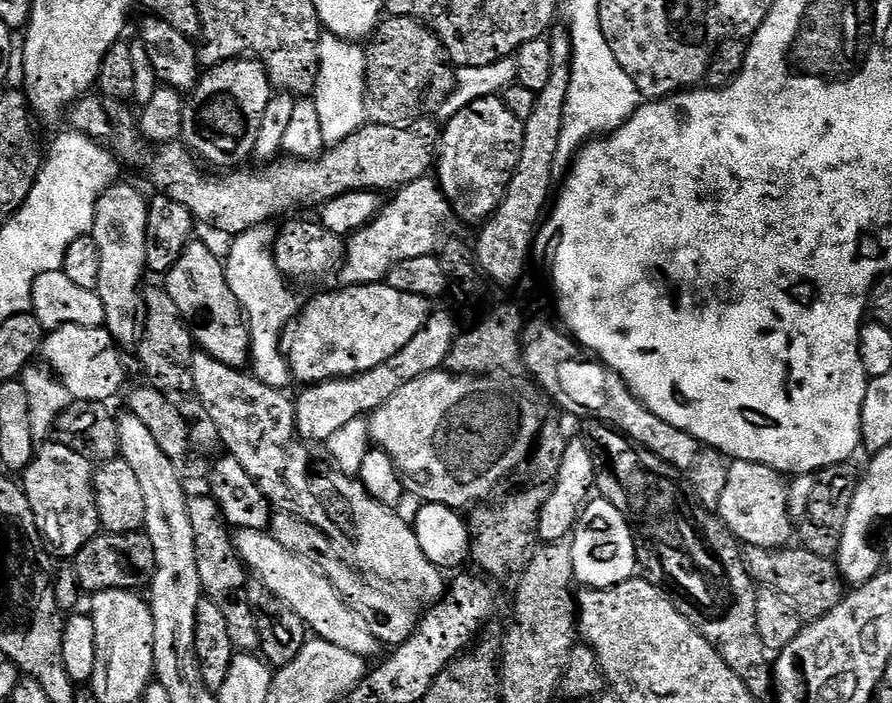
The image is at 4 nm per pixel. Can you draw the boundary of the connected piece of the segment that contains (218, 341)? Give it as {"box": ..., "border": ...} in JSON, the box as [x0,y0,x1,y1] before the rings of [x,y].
{"box":[166,238,250,369],"border":[[[199,238],[193,239],[167,272],[166,280],[166,291],[174,298],[178,314],[188,325],[195,347],[226,366],[243,369],[250,352],[248,325],[240,311],[240,303],[226,282],[221,257],[216,257]]]}

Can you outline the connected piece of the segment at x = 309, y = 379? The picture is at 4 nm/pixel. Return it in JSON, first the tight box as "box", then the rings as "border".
{"box":[287,282,430,385],"border":[[[387,282],[378,284],[354,284],[341,287],[341,292],[320,292],[308,305],[303,305],[295,321],[296,333],[292,336],[292,345],[287,345],[288,367],[293,377],[301,380],[301,385],[320,384],[325,380],[338,380],[346,376],[358,375],[368,371],[379,363],[384,363],[397,354],[414,338],[418,330],[427,322],[430,315],[429,301],[418,294],[406,294],[394,290]]]}

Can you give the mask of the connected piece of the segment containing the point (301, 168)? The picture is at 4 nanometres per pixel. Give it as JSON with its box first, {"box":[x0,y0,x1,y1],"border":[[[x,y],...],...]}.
{"box":[71,94,438,238],"border":[[[85,94],[71,105],[71,127],[77,132],[83,132],[91,140],[97,140],[99,144],[103,144],[105,148],[114,153],[117,161],[123,162],[125,165],[128,163],[132,168],[145,168],[159,195],[174,198],[174,202],[182,202],[182,206],[186,206],[186,210],[190,210],[193,221],[200,223],[201,220],[206,227],[213,228],[216,232],[225,232],[228,238],[238,237],[246,230],[256,228],[259,224],[268,224],[271,221],[271,216],[278,215],[287,204],[316,204],[315,206],[320,206],[325,200],[333,200],[335,196],[341,196],[347,192],[401,188],[403,184],[409,184],[418,178],[429,175],[433,171],[438,151],[438,124],[435,119],[421,118],[406,124],[368,122],[363,128],[350,134],[342,142],[331,145],[315,158],[276,158],[263,166],[256,166],[260,168],[240,166],[235,170],[225,171],[223,174],[209,174],[201,167],[196,157],[184,147],[183,143],[173,142],[156,147],[150,146],[149,141],[140,135],[137,117],[128,107],[129,105],[125,101],[115,100],[109,96]]]}

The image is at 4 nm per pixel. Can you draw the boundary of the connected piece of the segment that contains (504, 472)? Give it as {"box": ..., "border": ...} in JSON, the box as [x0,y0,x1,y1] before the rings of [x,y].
{"box":[367,370,546,510],"border":[[[437,370],[435,372],[424,373],[420,377],[408,381],[389,401],[371,413],[367,417],[368,434],[371,443],[377,448],[381,448],[385,454],[394,462],[394,466],[400,471],[400,478],[404,482],[405,493],[417,496],[417,501],[425,504],[441,504],[447,508],[457,510],[468,510],[481,502],[487,501],[488,496],[503,480],[508,480],[520,467],[529,463],[534,452],[534,445],[540,438],[540,431],[546,422],[544,416],[544,396],[541,385],[531,379],[523,378],[516,374],[453,374],[448,370]]]}

